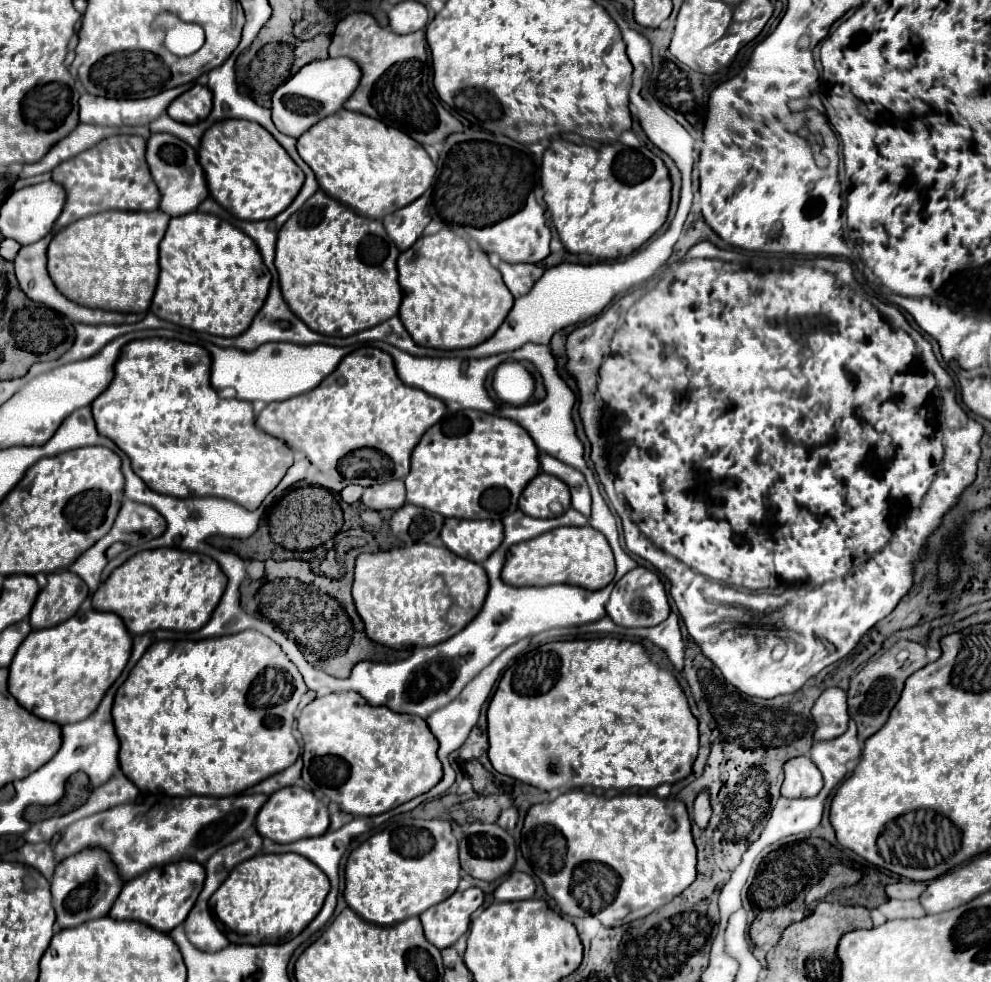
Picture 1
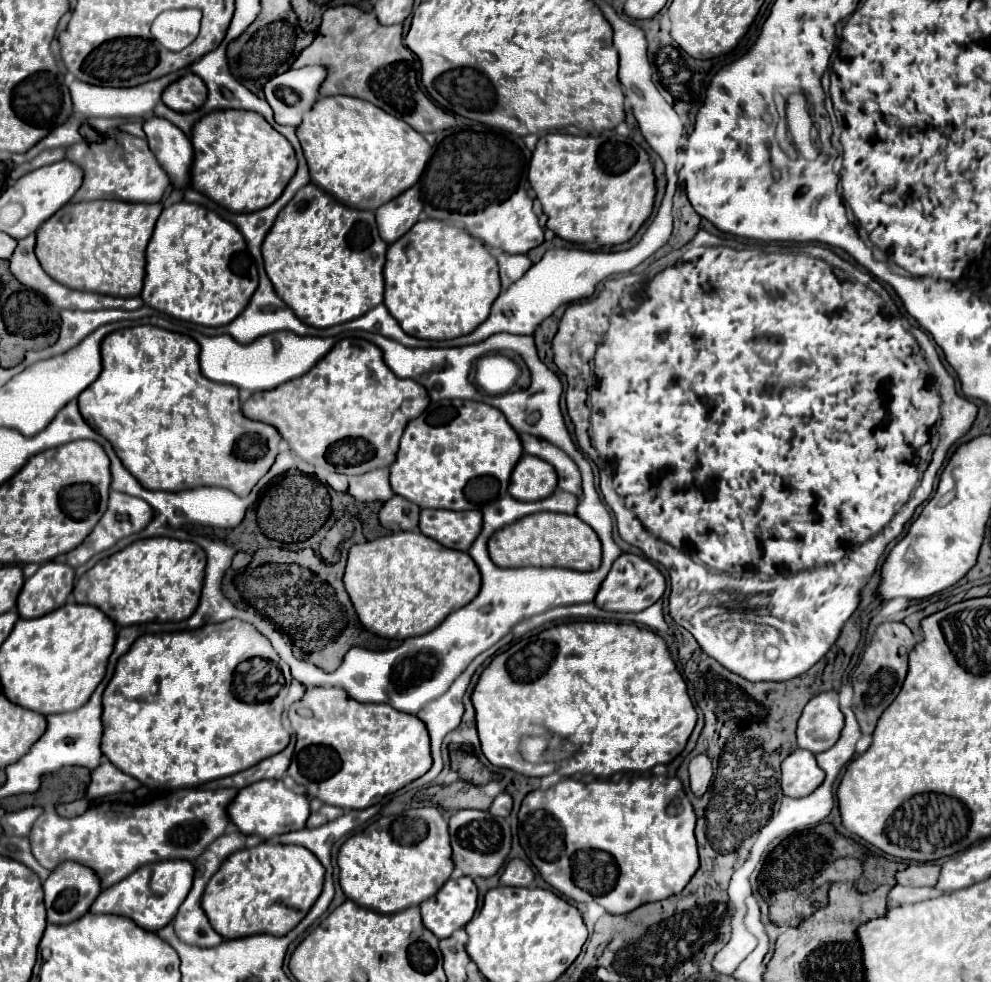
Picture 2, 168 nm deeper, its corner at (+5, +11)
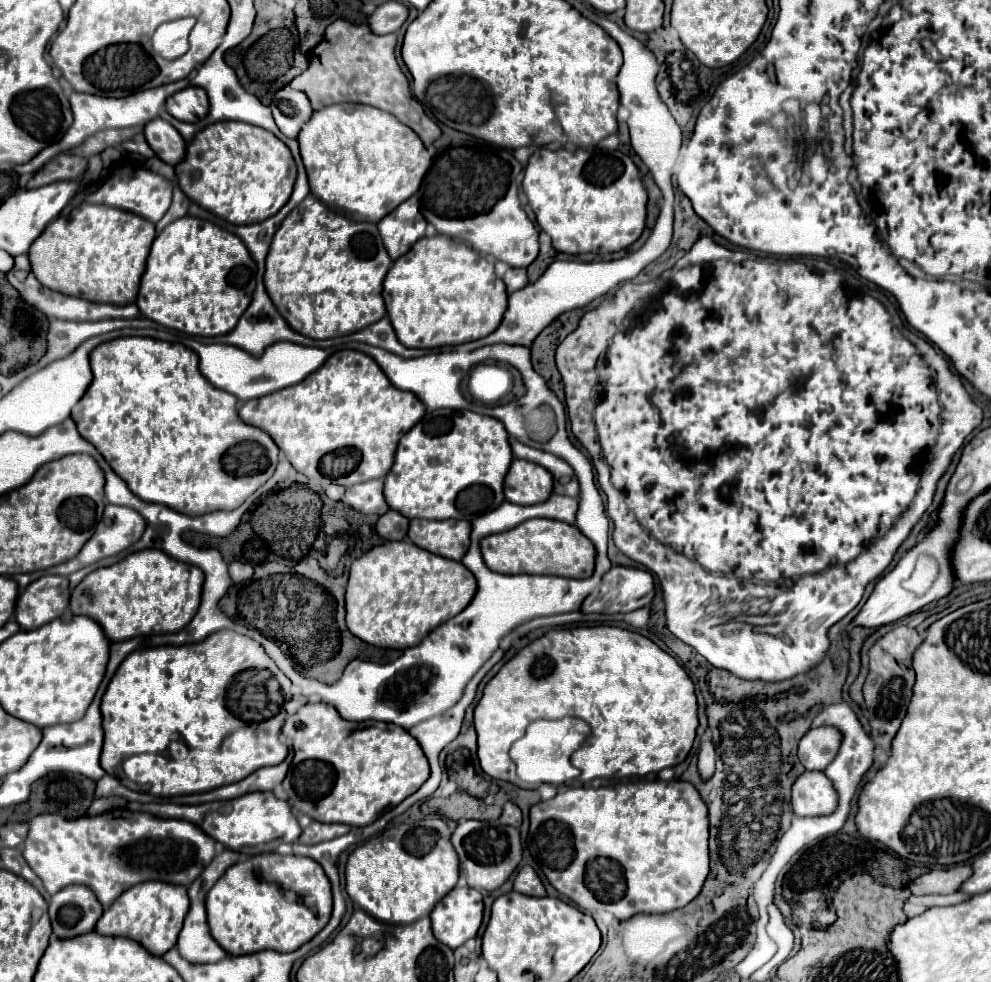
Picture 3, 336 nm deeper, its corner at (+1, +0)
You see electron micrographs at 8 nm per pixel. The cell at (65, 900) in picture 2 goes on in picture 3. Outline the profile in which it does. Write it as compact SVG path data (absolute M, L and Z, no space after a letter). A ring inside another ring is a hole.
M68 885L52 895L48 913L54 935L68 939L94 931L94 925L102 915L102 905L88 887Z

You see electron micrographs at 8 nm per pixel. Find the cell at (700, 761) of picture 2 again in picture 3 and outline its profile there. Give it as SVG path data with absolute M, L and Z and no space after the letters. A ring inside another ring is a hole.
M704 741L700 745L700 753L698 753L698 773L704 781L708 781L714 775L714 745L712 741Z

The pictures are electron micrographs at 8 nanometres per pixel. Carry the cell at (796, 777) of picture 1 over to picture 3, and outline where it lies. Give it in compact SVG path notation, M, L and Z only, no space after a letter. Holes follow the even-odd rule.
M804 771L792 785L792 809L800 817L828 815L836 809L838 795L820 771Z

